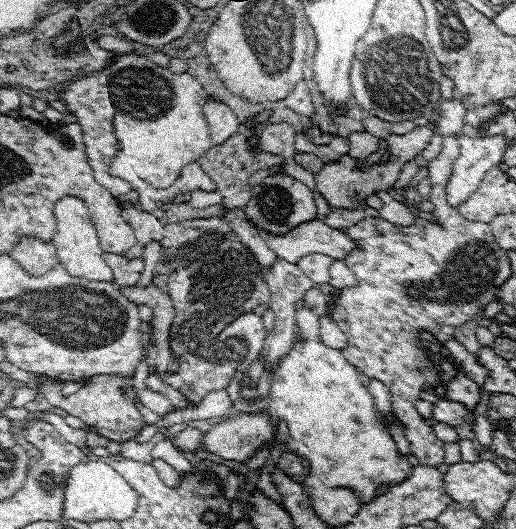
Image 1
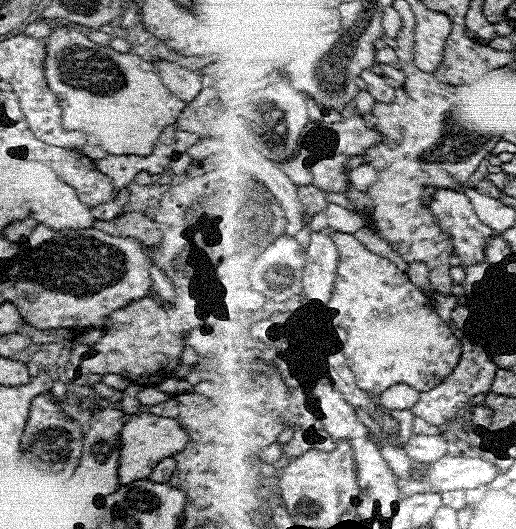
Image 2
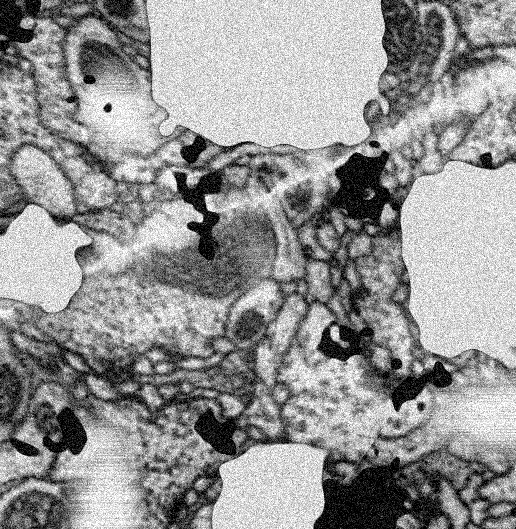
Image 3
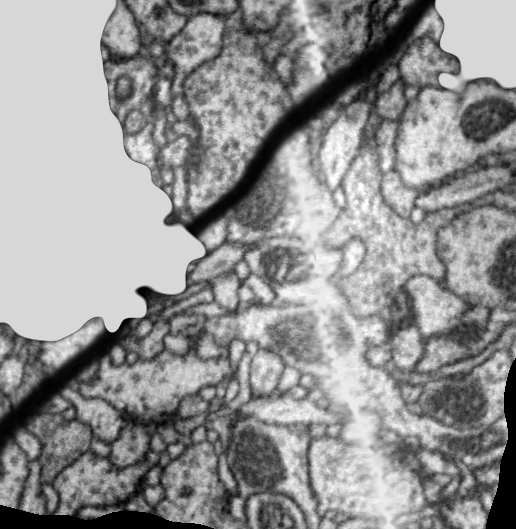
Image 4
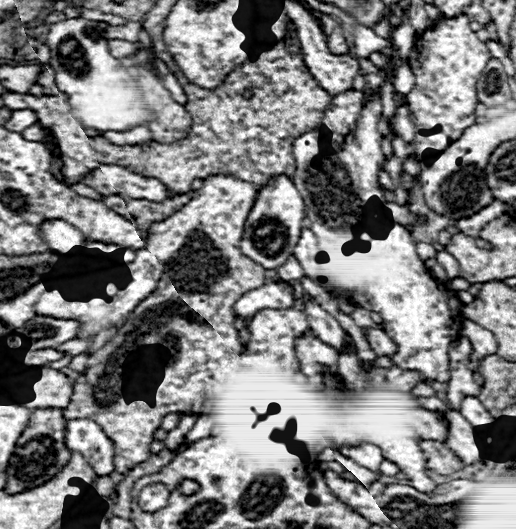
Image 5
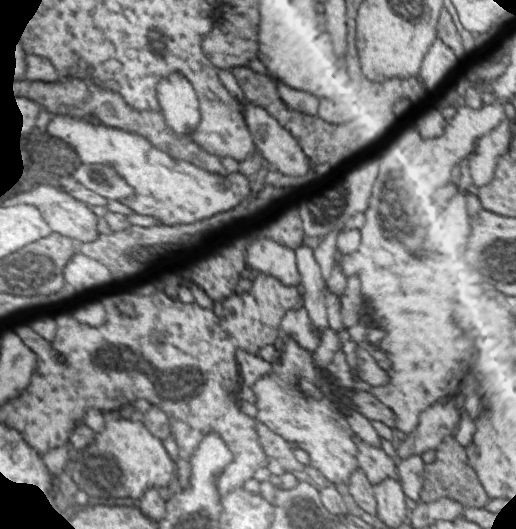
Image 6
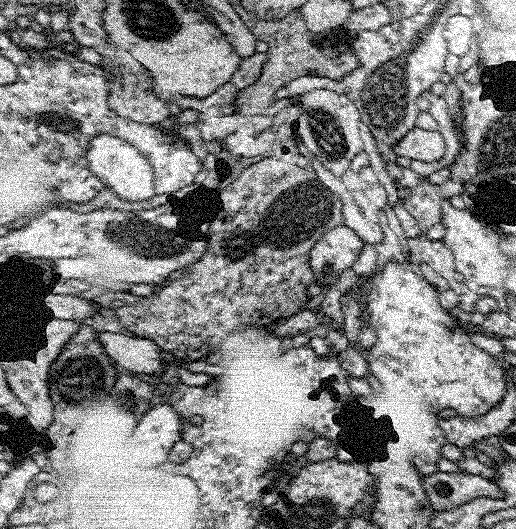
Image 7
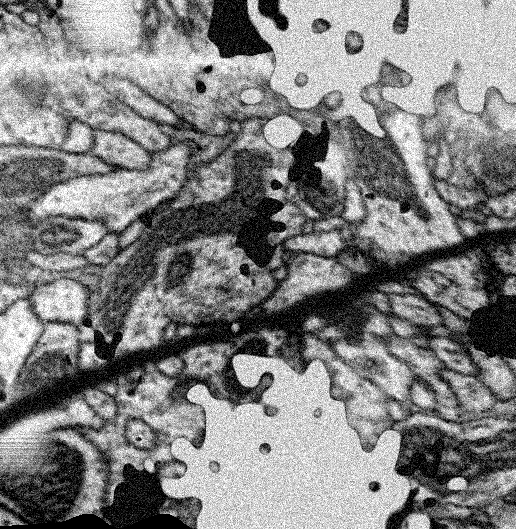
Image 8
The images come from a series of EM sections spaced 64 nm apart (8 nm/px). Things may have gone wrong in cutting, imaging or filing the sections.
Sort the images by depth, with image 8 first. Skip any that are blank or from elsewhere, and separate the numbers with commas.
8, 5, 6, 4, 7, 3, 2, 1

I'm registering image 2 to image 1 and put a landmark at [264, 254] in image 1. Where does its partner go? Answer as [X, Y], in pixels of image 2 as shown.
[273, 175]

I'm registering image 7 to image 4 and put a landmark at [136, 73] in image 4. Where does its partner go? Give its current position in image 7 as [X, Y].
[189, 410]

